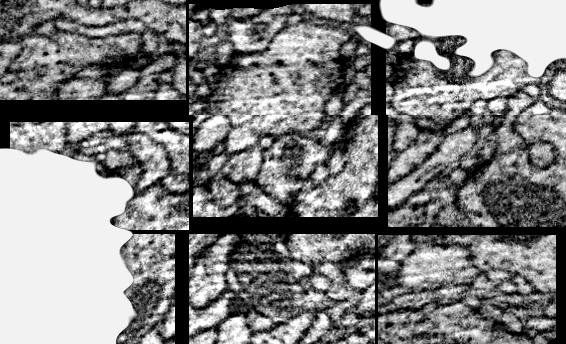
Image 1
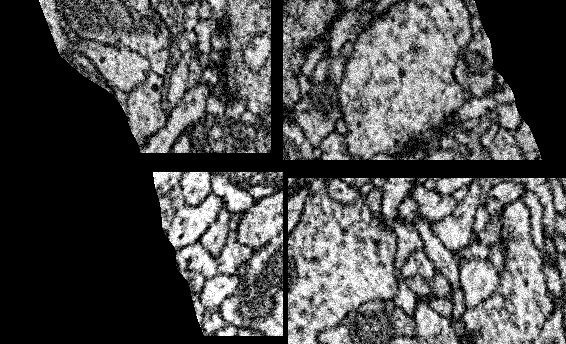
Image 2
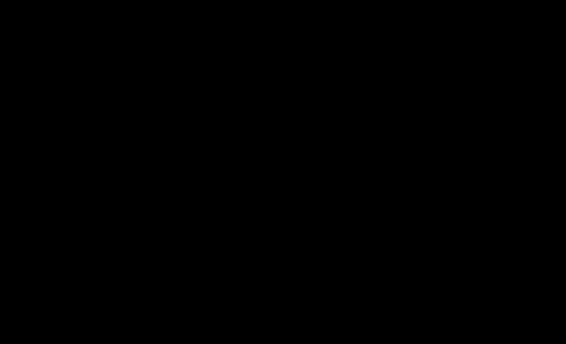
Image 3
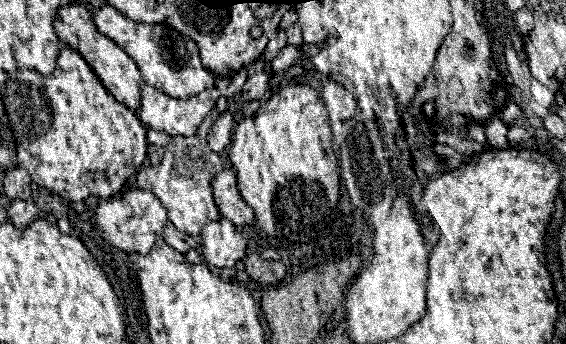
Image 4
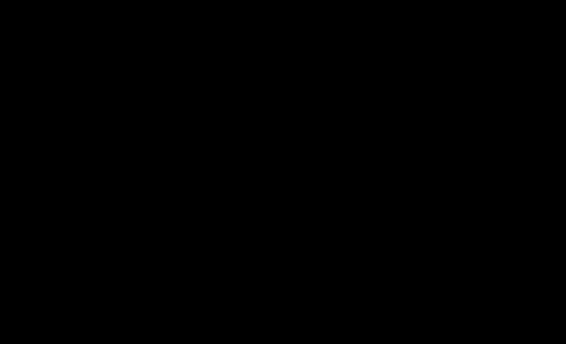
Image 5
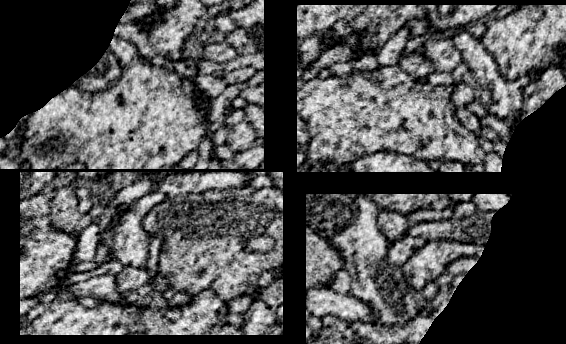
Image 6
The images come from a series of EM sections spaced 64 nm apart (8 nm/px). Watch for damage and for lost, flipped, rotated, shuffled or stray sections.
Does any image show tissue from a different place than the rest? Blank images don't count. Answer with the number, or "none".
4

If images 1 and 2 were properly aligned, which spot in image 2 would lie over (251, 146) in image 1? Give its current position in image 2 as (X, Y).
(346, 142)

